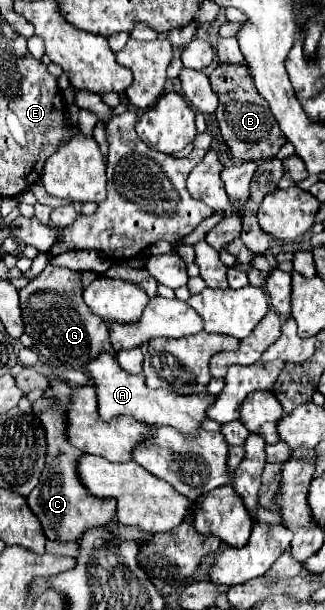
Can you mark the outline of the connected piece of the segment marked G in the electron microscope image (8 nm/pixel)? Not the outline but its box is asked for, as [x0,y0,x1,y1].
[19,266,115,368]

